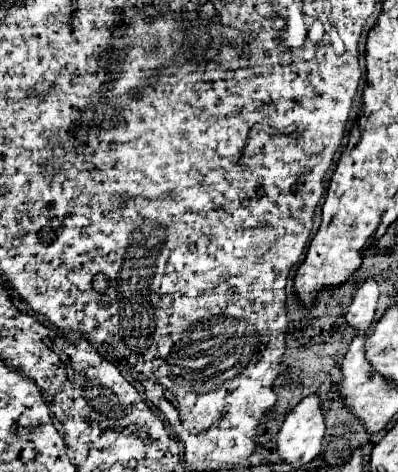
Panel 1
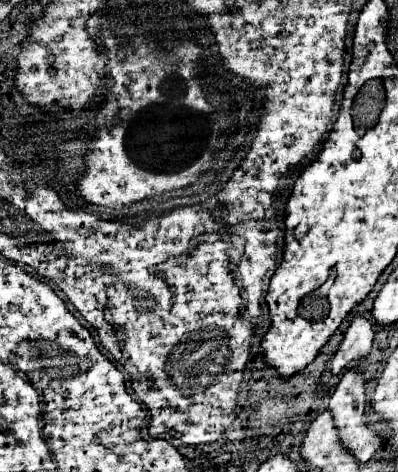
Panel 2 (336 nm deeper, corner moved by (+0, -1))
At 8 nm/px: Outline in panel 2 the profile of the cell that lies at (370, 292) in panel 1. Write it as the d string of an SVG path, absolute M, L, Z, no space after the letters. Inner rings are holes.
M354 315L338 351L332 357L332 373L338 375L340 371L352 367L356 359L368 355L372 349L372 339L374 339L374 327L370 319L366 319L364 315Z

